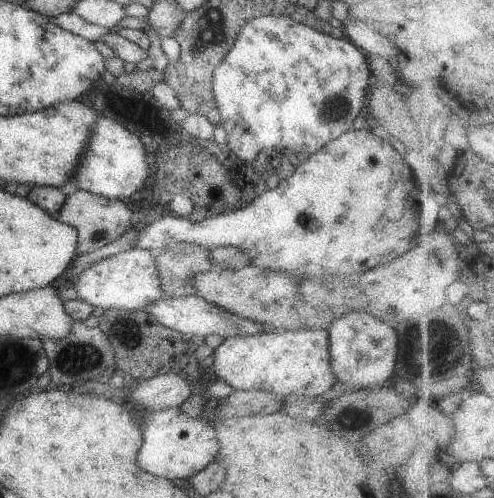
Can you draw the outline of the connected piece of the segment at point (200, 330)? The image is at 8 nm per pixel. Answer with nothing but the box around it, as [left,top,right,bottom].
[143,294,269,340]

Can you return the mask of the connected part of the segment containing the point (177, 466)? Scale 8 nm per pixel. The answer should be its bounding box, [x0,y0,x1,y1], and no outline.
[136,407,218,480]

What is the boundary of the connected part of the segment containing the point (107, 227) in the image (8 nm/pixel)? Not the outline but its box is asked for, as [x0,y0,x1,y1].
[55,190,132,257]

